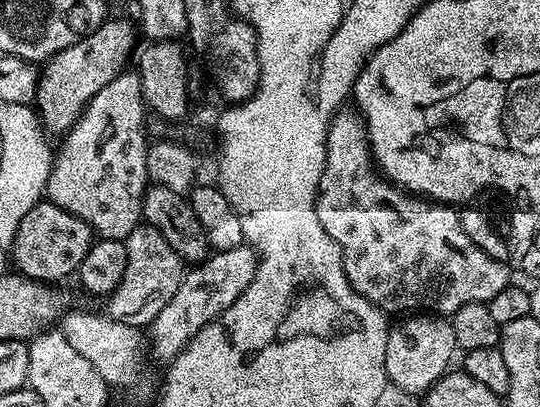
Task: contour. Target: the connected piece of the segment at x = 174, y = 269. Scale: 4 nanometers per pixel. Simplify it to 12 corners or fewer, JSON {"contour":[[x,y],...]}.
{"contour":[[155,225],[126,236],[127,266],[105,302],[146,327],[168,307],[184,262]]}

